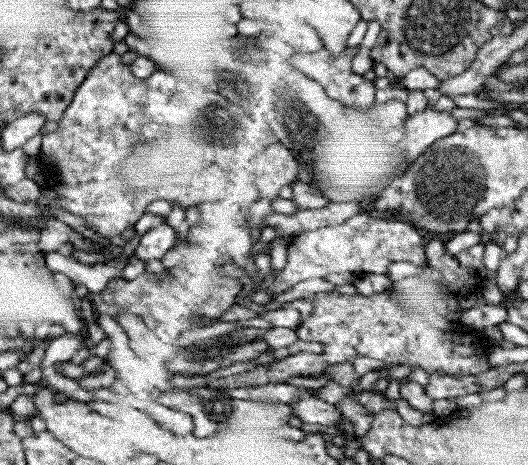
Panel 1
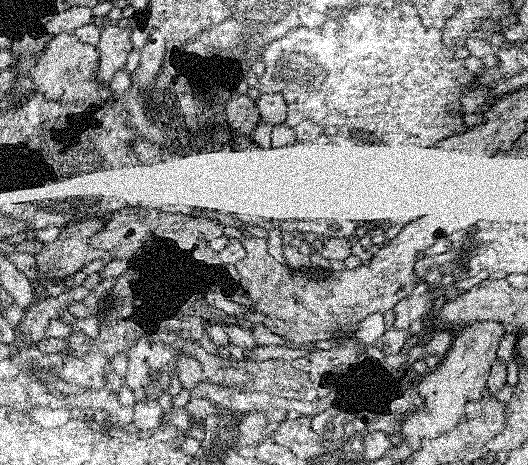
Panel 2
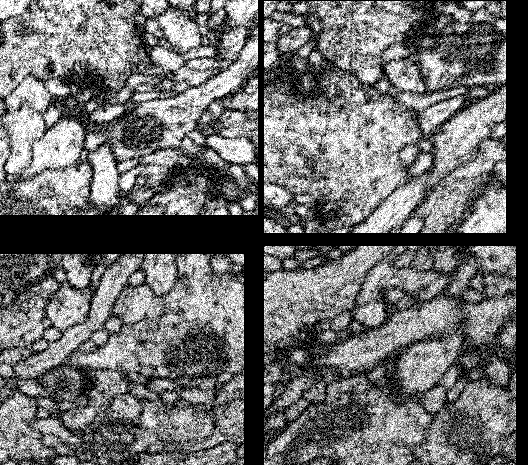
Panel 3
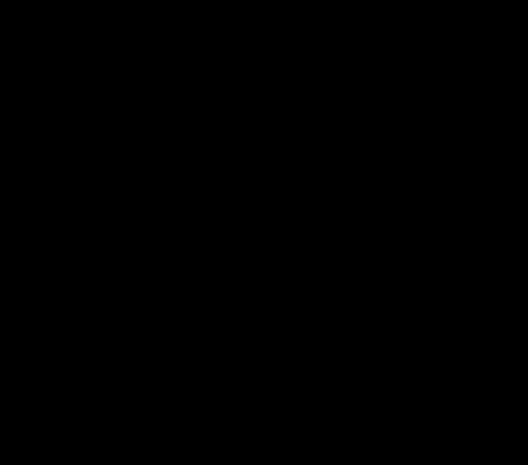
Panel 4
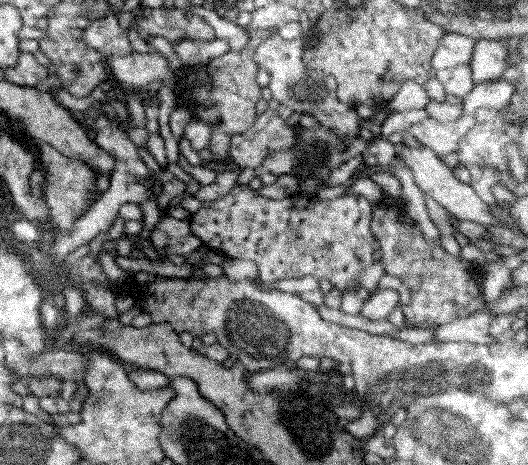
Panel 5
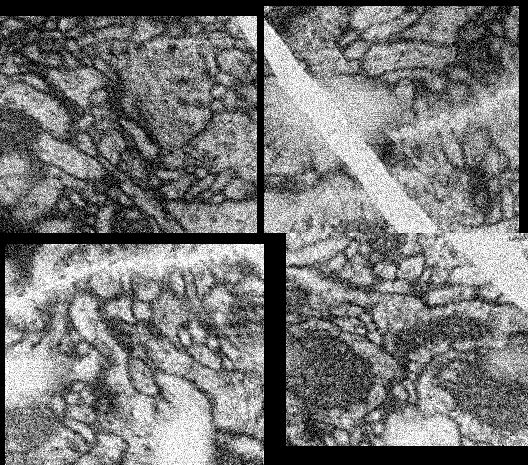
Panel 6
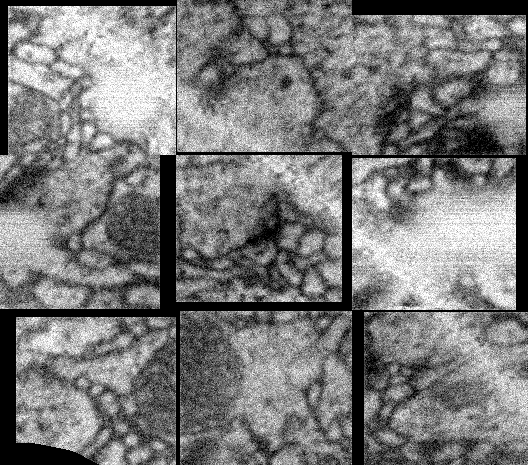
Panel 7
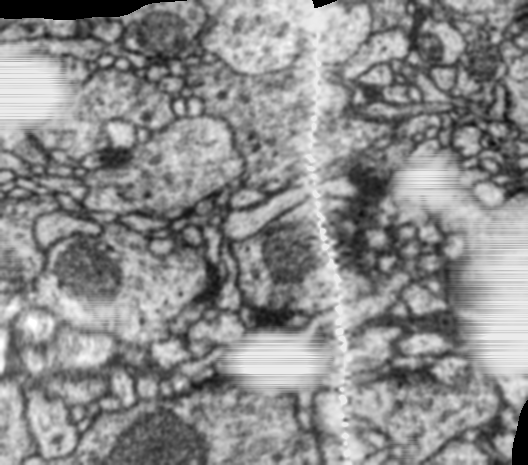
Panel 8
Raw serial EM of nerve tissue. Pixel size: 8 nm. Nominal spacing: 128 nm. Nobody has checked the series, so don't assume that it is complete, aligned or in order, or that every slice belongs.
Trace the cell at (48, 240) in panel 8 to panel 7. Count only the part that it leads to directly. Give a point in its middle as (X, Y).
(161, 140)

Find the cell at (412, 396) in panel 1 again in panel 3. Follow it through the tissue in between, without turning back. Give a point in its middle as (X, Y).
(135, 425)

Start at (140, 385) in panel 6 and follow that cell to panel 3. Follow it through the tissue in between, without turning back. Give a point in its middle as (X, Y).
(317, 393)

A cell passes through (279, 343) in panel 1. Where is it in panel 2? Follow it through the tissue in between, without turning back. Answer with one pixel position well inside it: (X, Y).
(285, 353)

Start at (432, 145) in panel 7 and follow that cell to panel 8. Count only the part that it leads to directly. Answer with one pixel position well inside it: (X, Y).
(236, 226)

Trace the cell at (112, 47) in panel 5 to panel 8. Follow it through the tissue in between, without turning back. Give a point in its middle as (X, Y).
(381, 75)

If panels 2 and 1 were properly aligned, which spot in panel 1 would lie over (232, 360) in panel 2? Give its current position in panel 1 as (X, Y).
(306, 341)

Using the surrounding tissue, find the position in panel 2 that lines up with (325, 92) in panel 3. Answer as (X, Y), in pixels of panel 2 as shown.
(400, 44)

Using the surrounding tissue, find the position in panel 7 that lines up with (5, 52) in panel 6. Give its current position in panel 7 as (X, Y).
(513, 32)

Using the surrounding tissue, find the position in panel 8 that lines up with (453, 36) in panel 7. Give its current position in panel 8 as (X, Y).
(347, 87)

